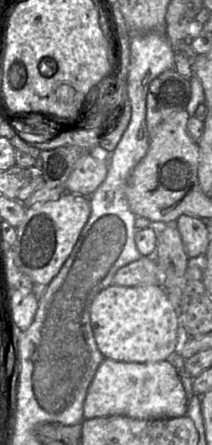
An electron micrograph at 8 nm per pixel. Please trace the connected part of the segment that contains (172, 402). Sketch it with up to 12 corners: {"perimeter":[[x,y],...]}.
{"perimeter":[[105,358],[84,417],[187,415],[168,360]]}

